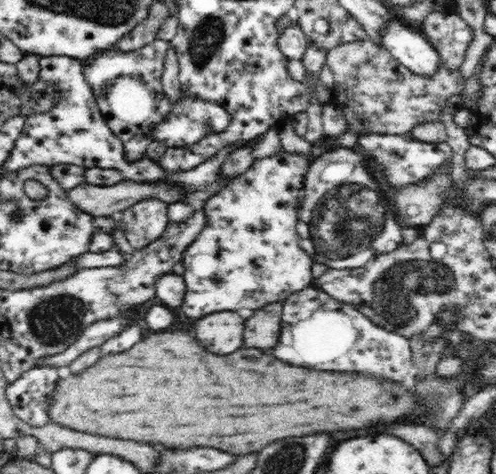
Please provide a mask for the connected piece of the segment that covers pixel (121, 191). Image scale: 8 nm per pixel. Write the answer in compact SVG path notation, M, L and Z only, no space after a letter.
M122 180L112 186L96 186L86 182L76 189L65 191L65 195L80 211L94 217L108 217L117 216L140 200L156 198L167 204L176 202L178 193L173 190L162 183L144 184Z

